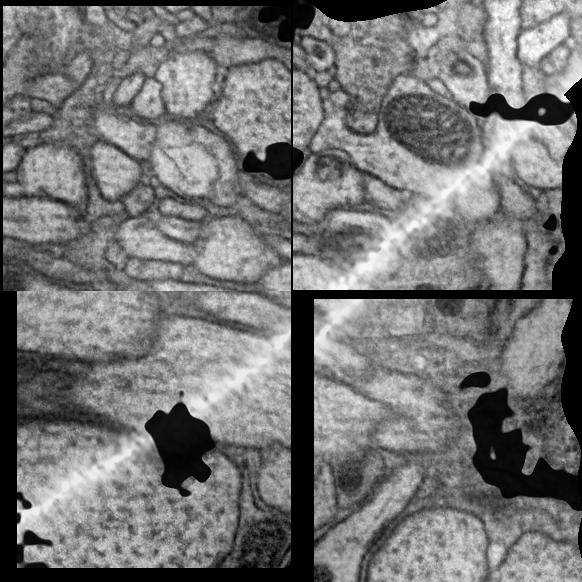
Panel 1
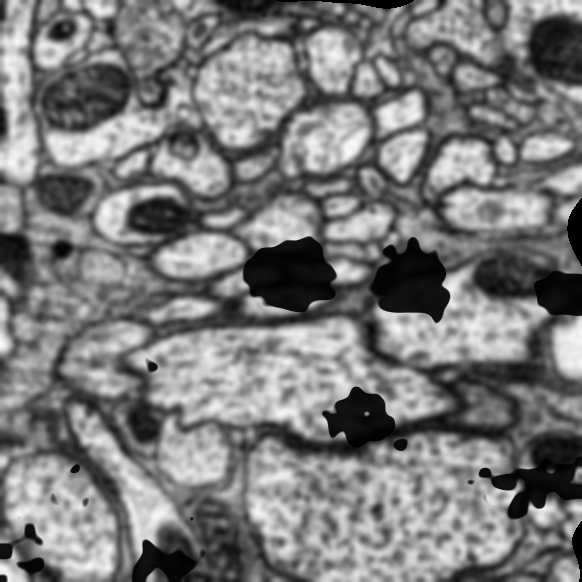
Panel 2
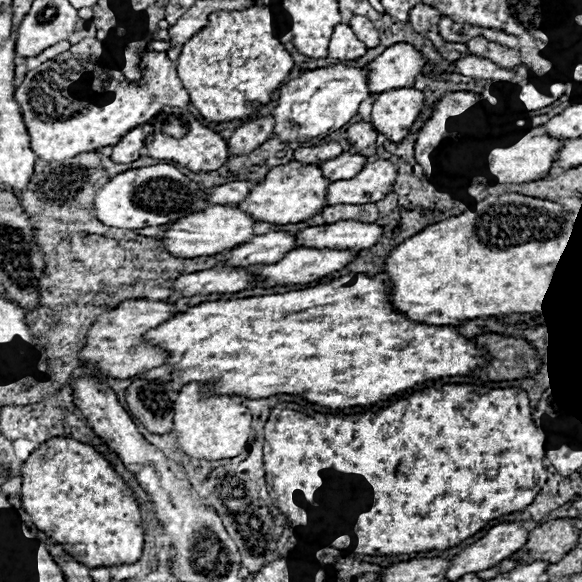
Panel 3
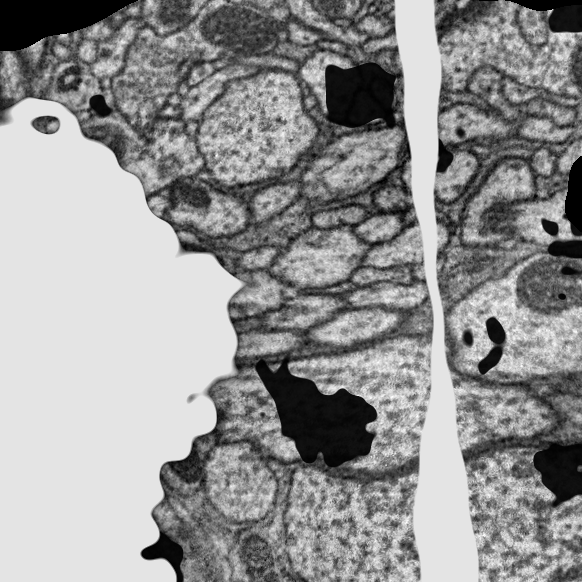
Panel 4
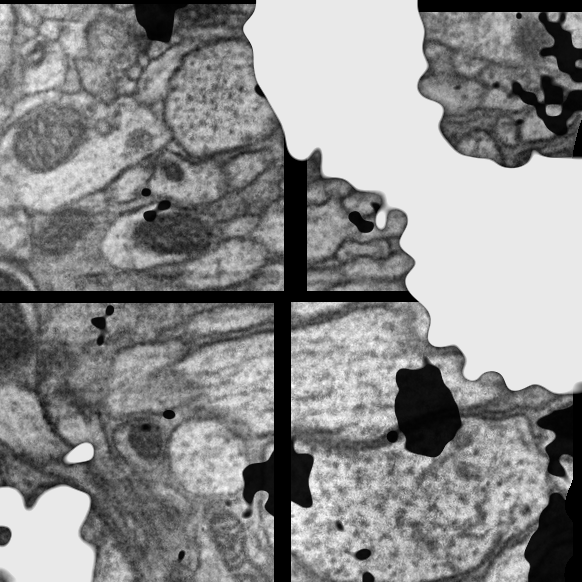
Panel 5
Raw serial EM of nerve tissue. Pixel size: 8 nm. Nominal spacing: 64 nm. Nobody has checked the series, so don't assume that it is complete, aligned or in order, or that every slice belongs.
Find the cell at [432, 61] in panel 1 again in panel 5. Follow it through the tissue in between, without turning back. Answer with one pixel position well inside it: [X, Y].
[73, 86]

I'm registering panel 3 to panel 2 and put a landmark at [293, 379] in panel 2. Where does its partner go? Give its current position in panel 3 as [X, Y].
[301, 349]

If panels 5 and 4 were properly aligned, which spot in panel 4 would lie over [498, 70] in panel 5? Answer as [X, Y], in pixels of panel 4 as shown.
[551, 99]

